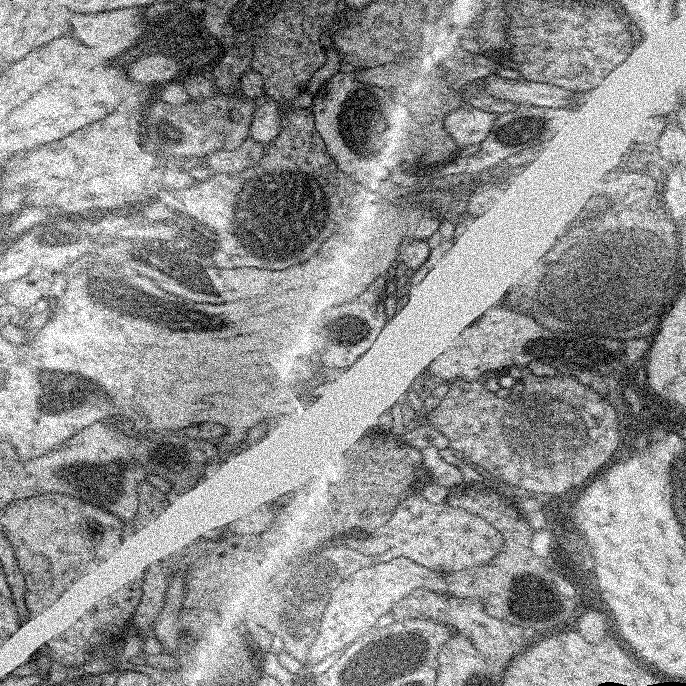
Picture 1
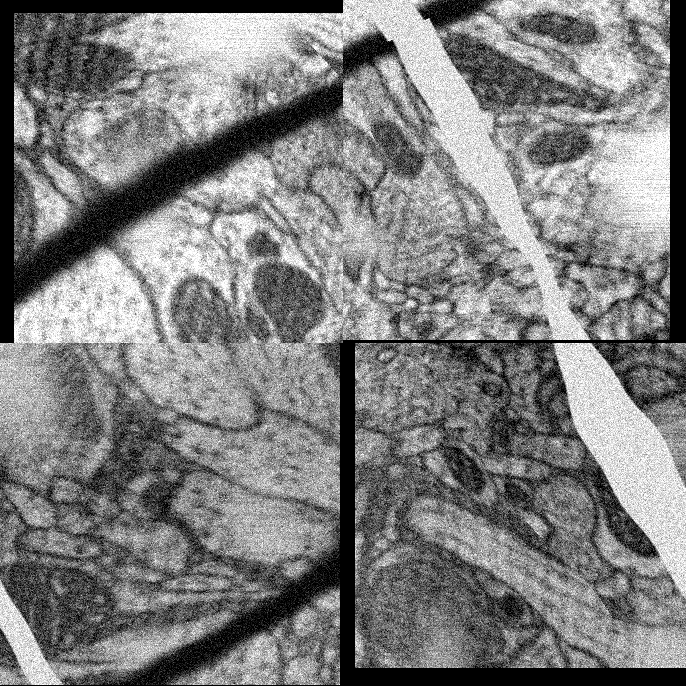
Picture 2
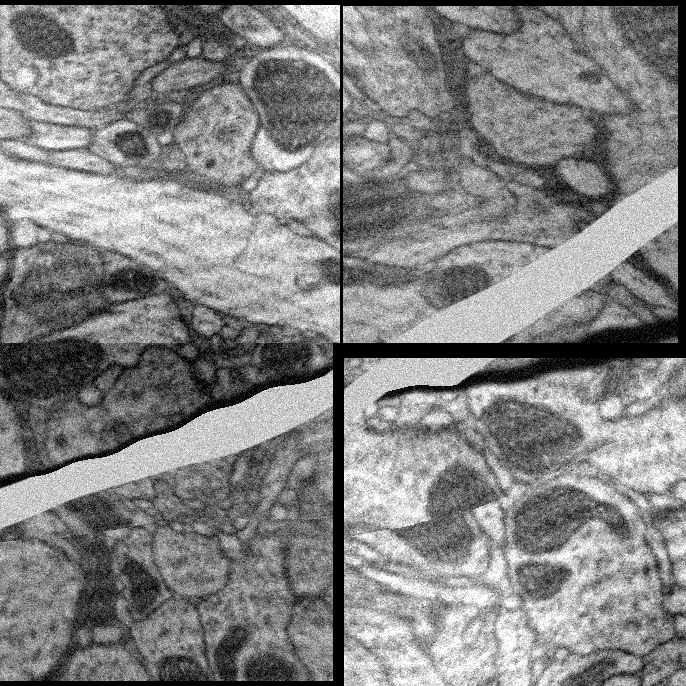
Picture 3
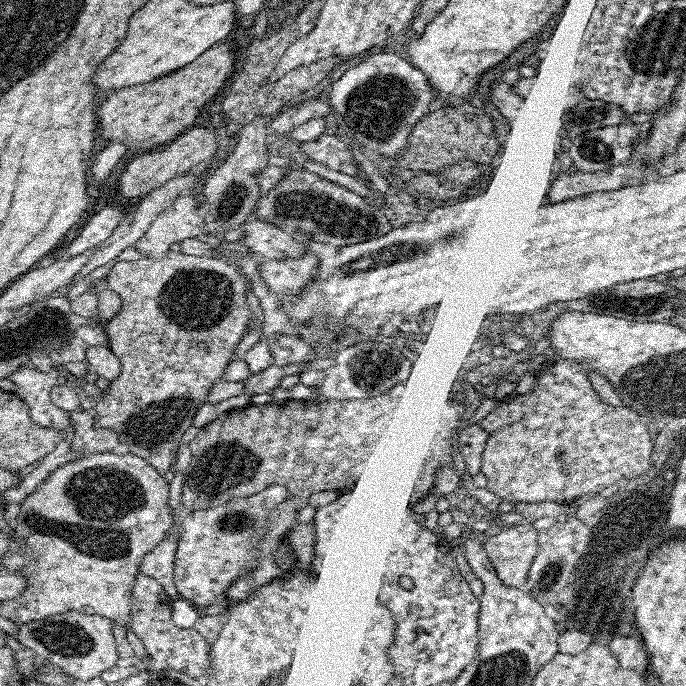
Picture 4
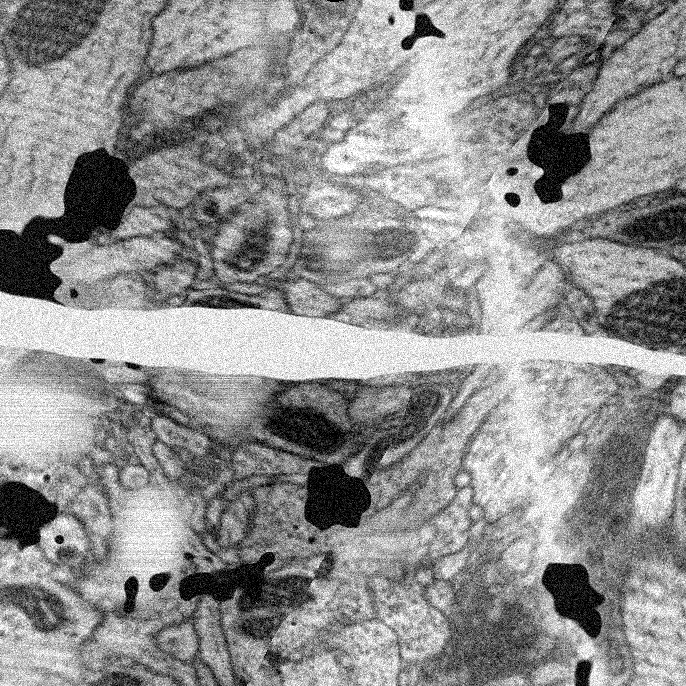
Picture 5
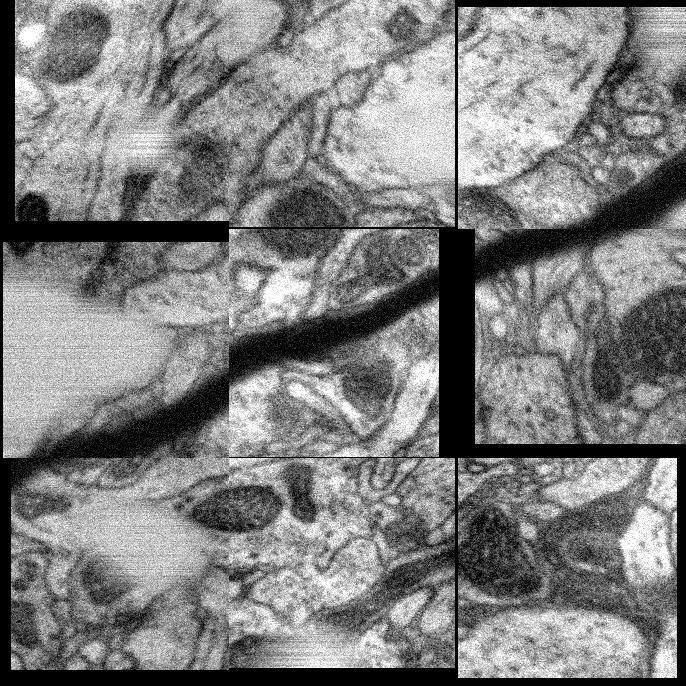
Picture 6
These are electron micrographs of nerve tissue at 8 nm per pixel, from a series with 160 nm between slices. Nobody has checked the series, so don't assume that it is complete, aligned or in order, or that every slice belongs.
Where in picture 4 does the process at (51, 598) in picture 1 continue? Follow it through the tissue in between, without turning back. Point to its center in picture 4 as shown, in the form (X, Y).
(87, 529)

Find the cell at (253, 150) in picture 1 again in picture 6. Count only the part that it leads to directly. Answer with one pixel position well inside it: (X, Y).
(502, 222)

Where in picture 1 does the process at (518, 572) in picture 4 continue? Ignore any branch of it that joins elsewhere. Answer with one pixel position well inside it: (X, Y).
(436, 537)

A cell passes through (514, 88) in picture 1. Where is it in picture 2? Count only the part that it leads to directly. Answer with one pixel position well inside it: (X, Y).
(412, 441)

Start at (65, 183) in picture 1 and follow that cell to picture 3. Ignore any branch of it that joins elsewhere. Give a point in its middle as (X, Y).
(530, 133)

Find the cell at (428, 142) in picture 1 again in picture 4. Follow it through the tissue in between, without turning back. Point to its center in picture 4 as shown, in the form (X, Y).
(460, 132)

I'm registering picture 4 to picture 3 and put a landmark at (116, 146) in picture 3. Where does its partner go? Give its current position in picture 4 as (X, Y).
(604, 163)

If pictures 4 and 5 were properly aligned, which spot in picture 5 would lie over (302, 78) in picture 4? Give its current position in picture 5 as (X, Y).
(318, 102)

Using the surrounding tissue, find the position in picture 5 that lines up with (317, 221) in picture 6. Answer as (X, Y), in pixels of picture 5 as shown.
(299, 222)

